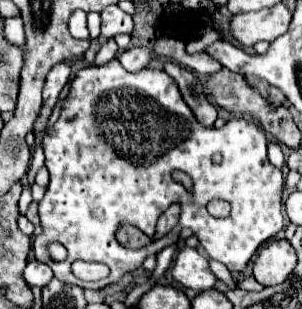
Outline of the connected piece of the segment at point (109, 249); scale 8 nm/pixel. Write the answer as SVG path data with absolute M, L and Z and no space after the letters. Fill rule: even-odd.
M118 59L108 61L106 65L90 65L76 73L76 77L70 83L70 91L66 99L62 101L60 119L50 127L42 139L44 153L46 153L46 167L50 171L50 185L46 189L44 199L40 201L38 213L42 221L42 233L34 237L34 253L36 259L50 265L54 271L54 277L78 287L88 289L102 289L112 283L116 283L124 273L136 271L148 255L160 253L164 247L178 241L178 233L184 227L194 229L194 235L198 237L200 245L208 253L208 257L224 263L230 271L244 271L256 249L268 241L270 237L278 235L284 227L282 221L282 171L274 167L268 161L266 155L266 135L260 127L256 127L252 121L246 119L232 119L222 129L214 127L202 127L190 107L184 103L178 85L168 77L168 73L158 69L142 69L136 73L130 73L122 69ZM214 153L222 153L222 161L218 165L212 163ZM174 169L180 169L190 175L192 179L192 191L188 191L182 183L176 183L170 173ZM210 199L224 199L232 205L230 217L216 219L206 211L206 205ZM180 201L182 213L178 225L166 233L164 237L156 239L156 221L158 217L174 203ZM132 223L140 231L144 231L148 237L152 237L152 243L130 251L122 247L114 233L118 225ZM50 241L58 241L68 249L68 257L64 261L50 261L50 255L46 251L46 245ZM72 261L96 261L110 267L110 275L102 281L80 281L74 277L70 265Z

